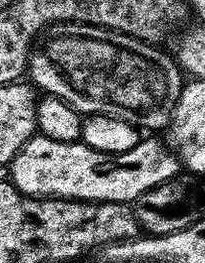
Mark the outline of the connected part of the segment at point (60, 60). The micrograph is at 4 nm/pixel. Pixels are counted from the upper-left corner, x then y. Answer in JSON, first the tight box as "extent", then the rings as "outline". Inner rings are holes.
{"extent":[27,24,183,130],"outline":[[[52,24],[50,28],[46,28],[41,33],[39,39],[34,43],[29,53],[29,67],[27,69],[28,79],[31,81],[34,89],[40,90],[46,96],[54,96],[61,99],[63,103],[67,103],[74,108],[77,113],[85,116],[94,116],[95,114],[103,114],[111,118],[119,118],[123,122],[131,122],[138,130],[146,130],[145,128],[161,128],[163,129],[170,123],[176,104],[179,102],[180,92],[183,85],[183,73],[181,67],[177,65],[176,59],[172,55],[169,56],[165,52],[157,49],[156,43],[148,40],[139,40],[135,36],[128,36],[122,32],[112,32],[109,28],[96,28],[94,24]]]}

